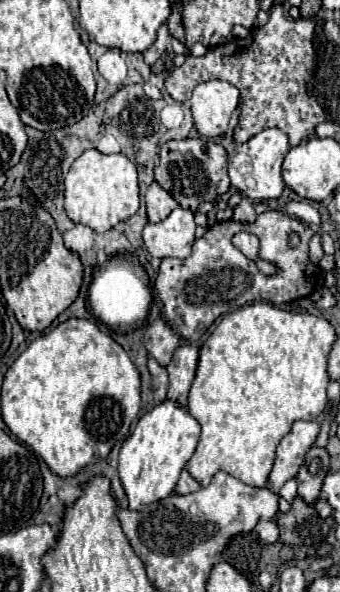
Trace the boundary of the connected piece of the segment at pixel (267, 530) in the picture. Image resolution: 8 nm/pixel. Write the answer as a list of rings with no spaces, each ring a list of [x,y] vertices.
[[[261,521],[255,531],[259,533],[259,539],[263,543],[275,543],[279,539],[279,529],[277,529],[277,523],[275,521]]]

